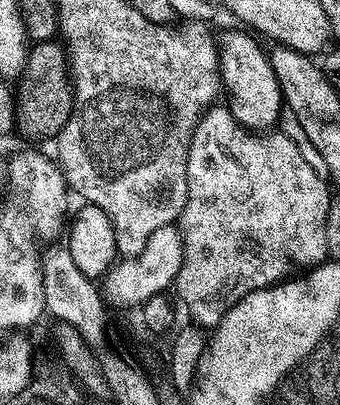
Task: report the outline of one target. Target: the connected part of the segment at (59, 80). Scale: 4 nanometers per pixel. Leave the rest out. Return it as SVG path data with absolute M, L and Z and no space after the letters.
M59 42L37 43L29 50L24 69L18 76L16 96L16 131L28 139L55 140L72 112L72 80L68 69L68 56Z

